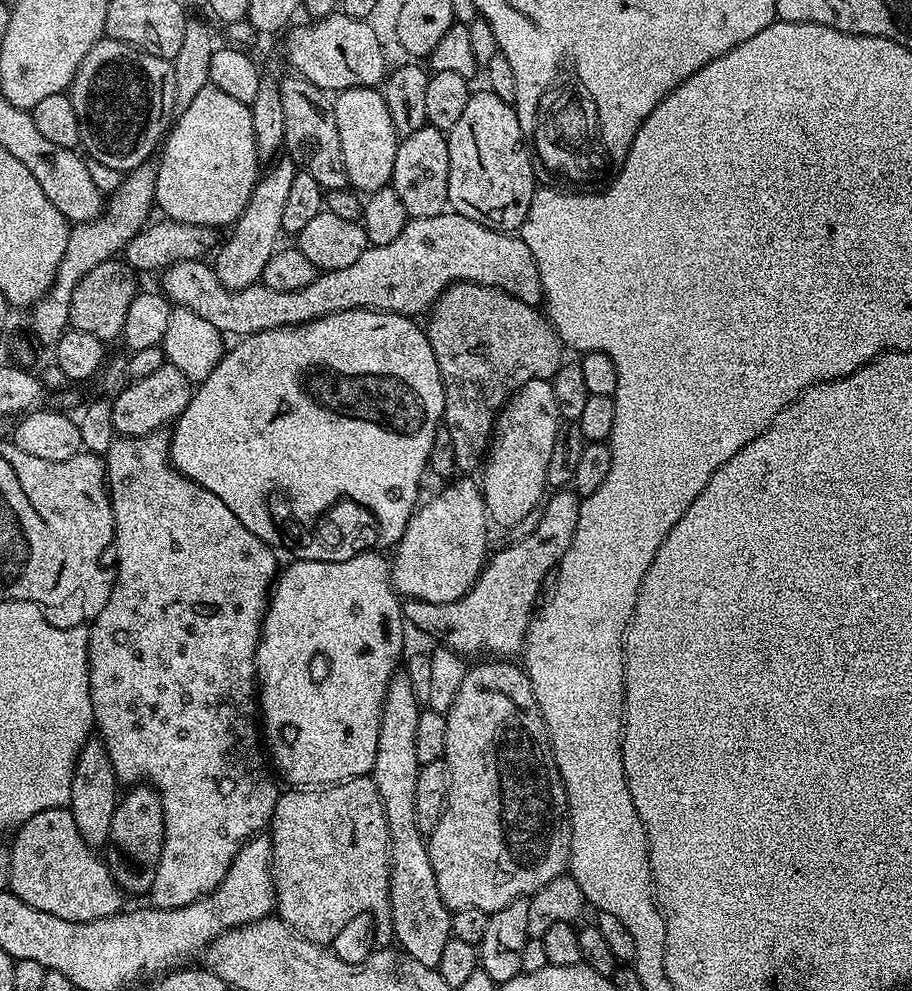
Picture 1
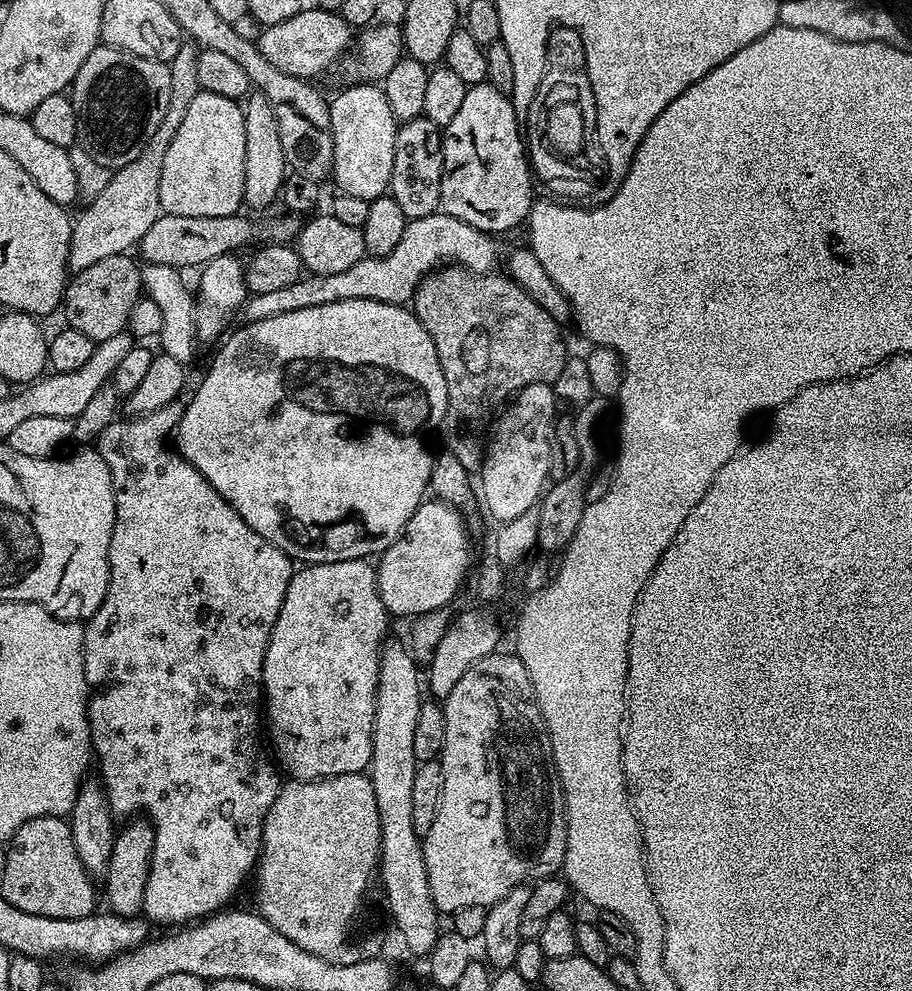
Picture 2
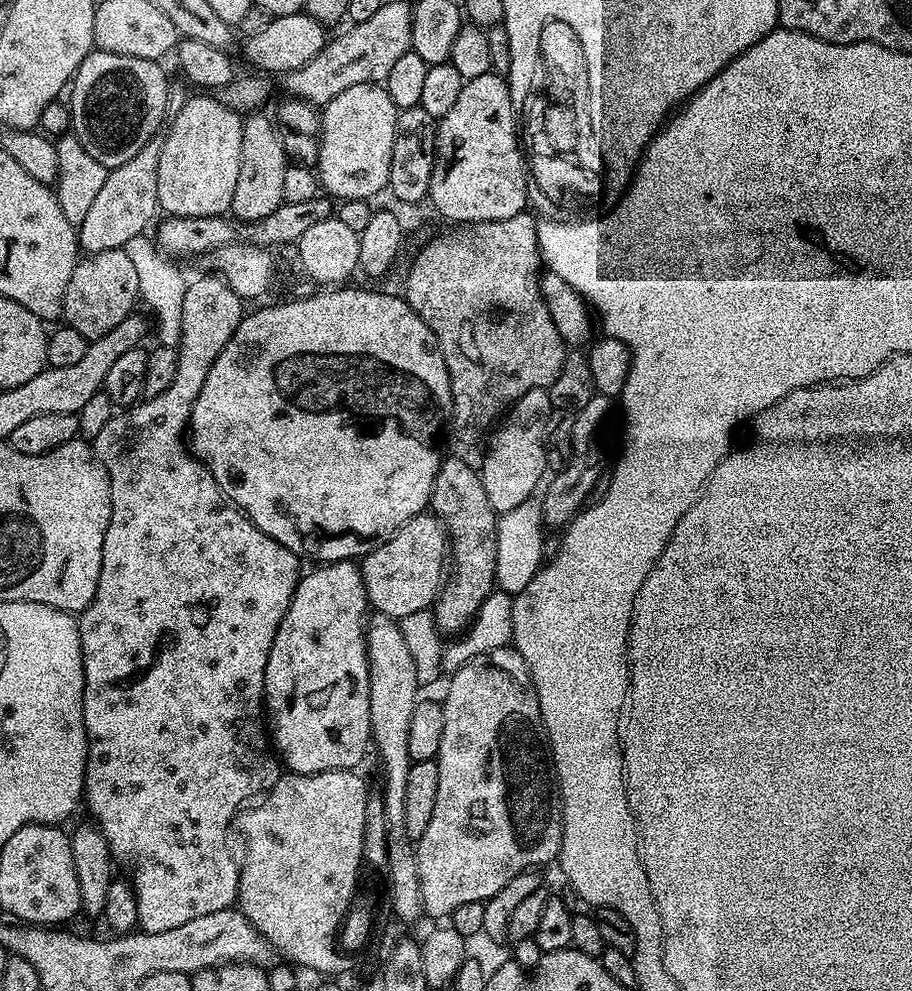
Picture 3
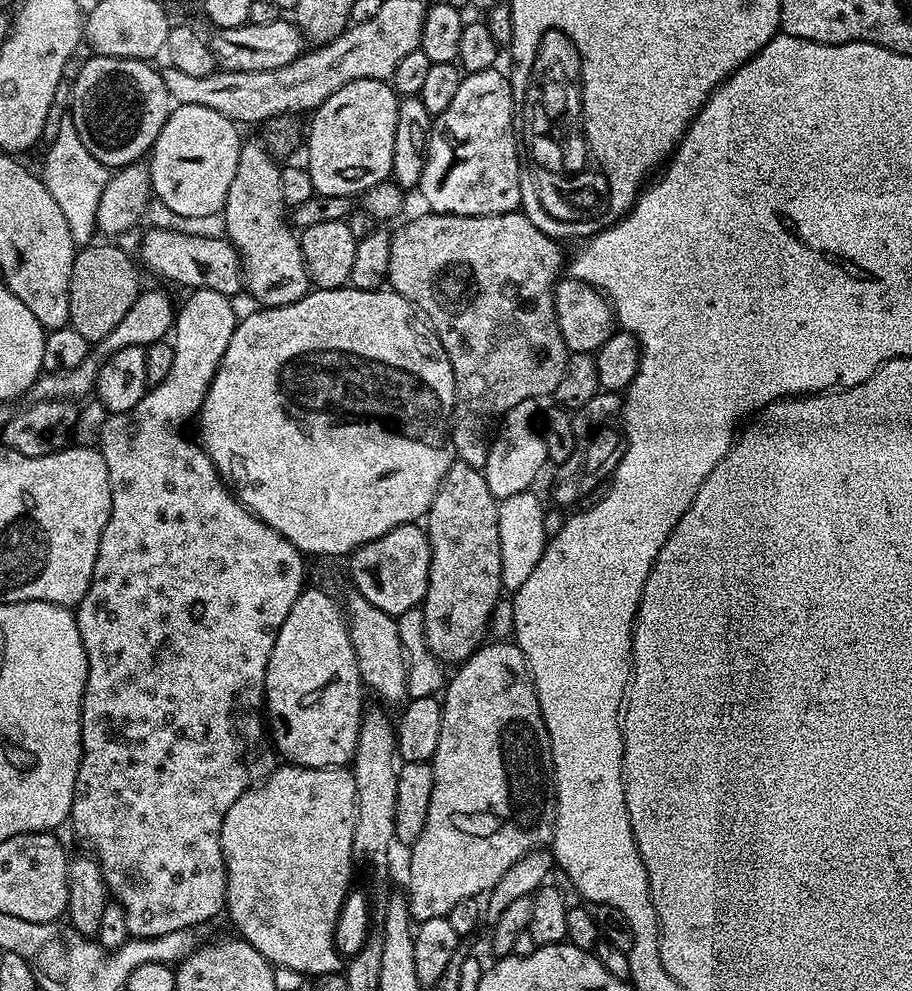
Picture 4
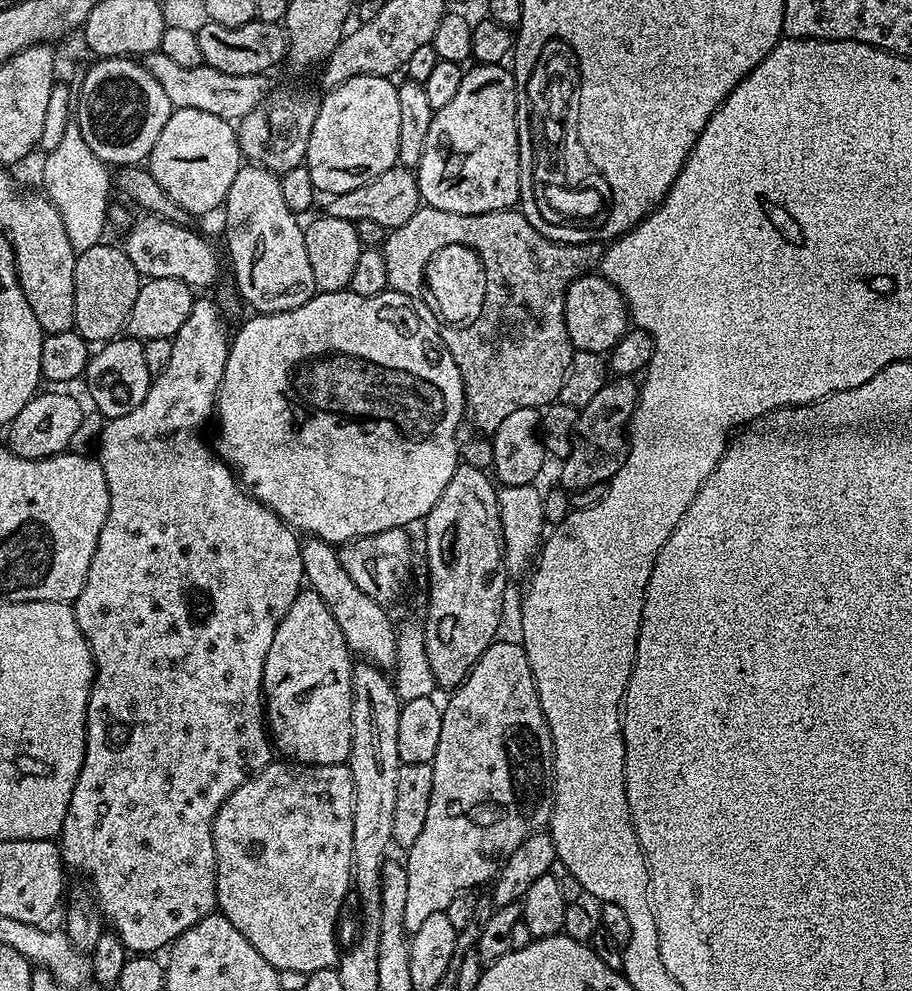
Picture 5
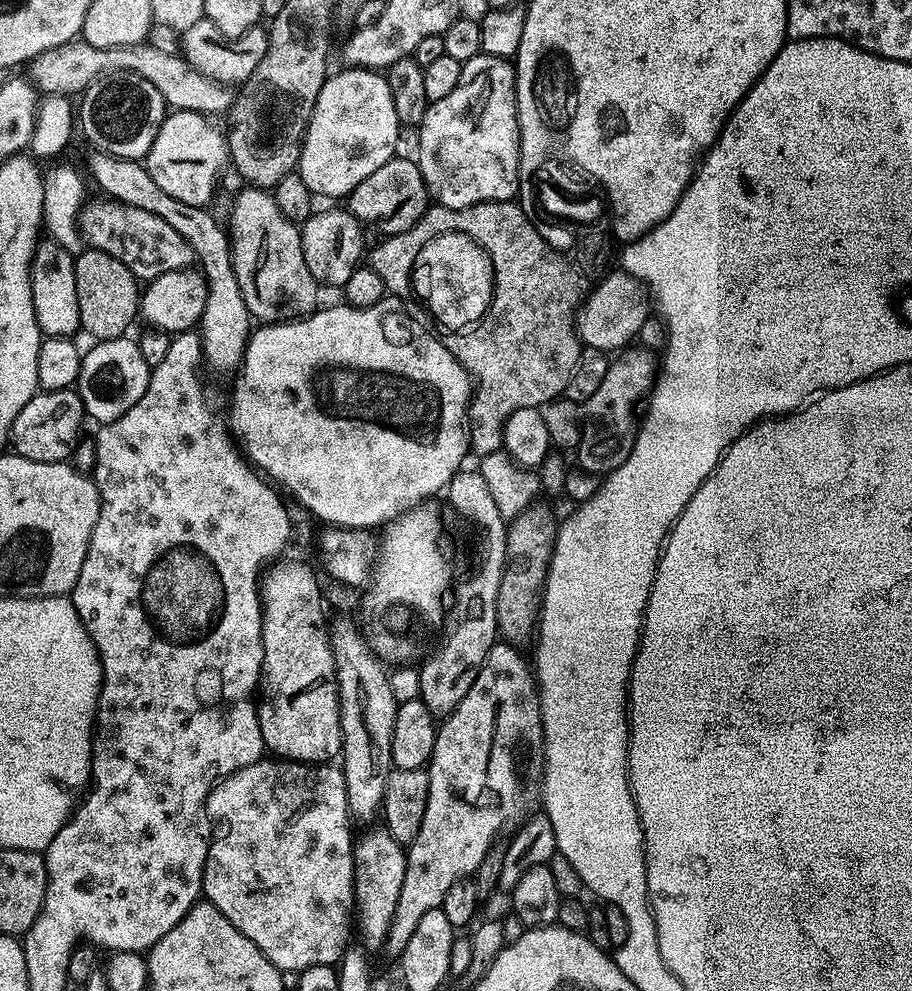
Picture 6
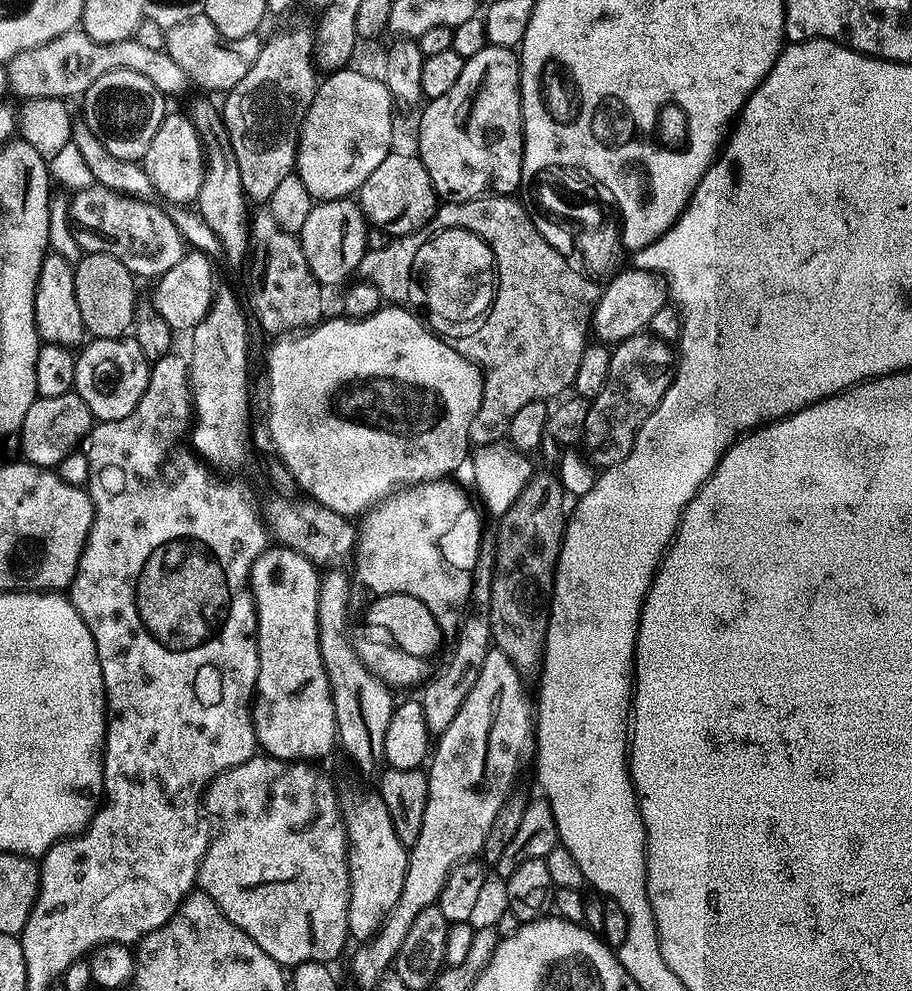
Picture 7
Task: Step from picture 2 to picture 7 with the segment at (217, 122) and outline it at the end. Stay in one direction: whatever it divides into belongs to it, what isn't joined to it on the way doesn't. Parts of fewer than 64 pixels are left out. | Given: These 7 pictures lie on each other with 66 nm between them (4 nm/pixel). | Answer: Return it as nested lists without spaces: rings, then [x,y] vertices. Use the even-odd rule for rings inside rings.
[[[165,115],[154,138],[150,138],[142,167],[156,188],[157,197],[165,196],[165,201],[185,206],[199,201],[206,171],[206,145],[201,132],[187,115]]]

